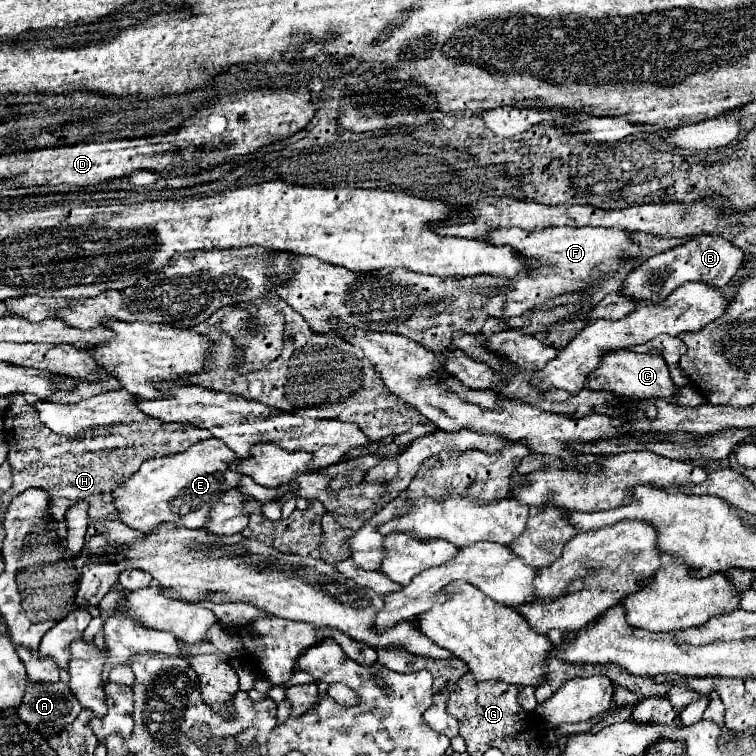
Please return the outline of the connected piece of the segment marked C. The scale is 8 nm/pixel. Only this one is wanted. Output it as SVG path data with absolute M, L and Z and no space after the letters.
M630 350L624 352L608 352L604 358L600 358L600 364L594 372L588 374L586 388L592 390L610 390L616 396L622 398L672 398L676 394L676 386L670 380L668 364L662 356L650 356L650 354L634 354Z

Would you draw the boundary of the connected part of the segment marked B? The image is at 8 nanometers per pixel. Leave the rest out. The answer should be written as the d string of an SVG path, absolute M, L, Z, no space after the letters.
M700 234L700 236L694 236L692 240L688 240L686 244L680 244L672 250L666 250L662 254L648 258L646 262L642 262L638 268L634 268L626 276L622 292L626 296L640 300L642 304L656 304L656 302L662 302L680 284L690 282L690 280L702 280L702 282L710 282L710 284L722 288L734 278L734 274L738 272L742 262L744 262L744 252L740 248L736 248L730 240L720 238L720 236Z

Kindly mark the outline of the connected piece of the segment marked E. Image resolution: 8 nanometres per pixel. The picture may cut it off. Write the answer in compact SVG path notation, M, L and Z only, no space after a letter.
M218 438L202 440L178 454L146 460L126 484L112 490L120 520L144 534L154 532L160 524L202 528L208 522L208 508L212 508L228 488L238 486L244 478L240 472L232 472L228 468L232 460L238 460L238 456L234 456L234 452Z

